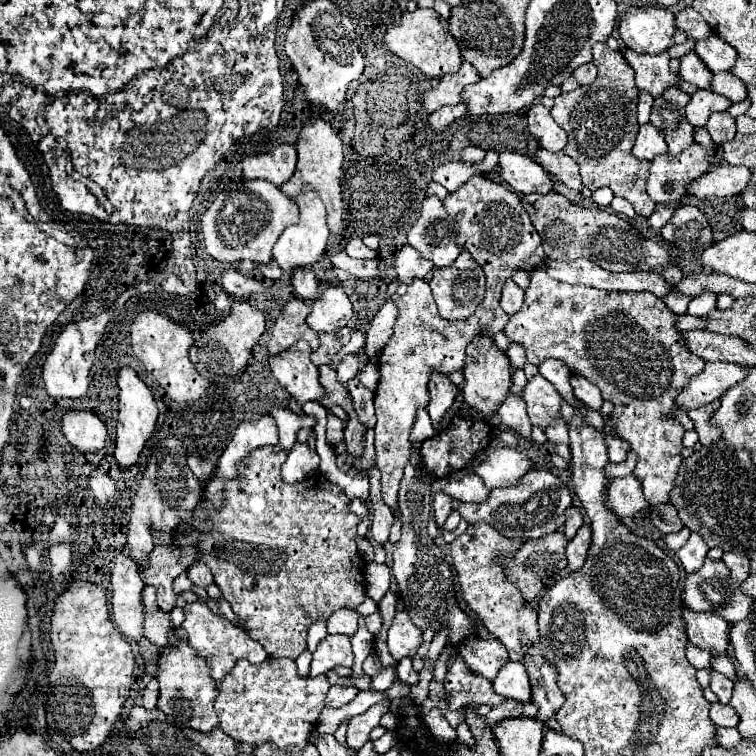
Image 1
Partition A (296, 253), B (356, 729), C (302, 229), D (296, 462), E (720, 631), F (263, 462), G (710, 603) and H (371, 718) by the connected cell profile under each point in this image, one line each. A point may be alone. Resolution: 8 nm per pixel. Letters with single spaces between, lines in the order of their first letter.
A C
B H
D
E
F
G

